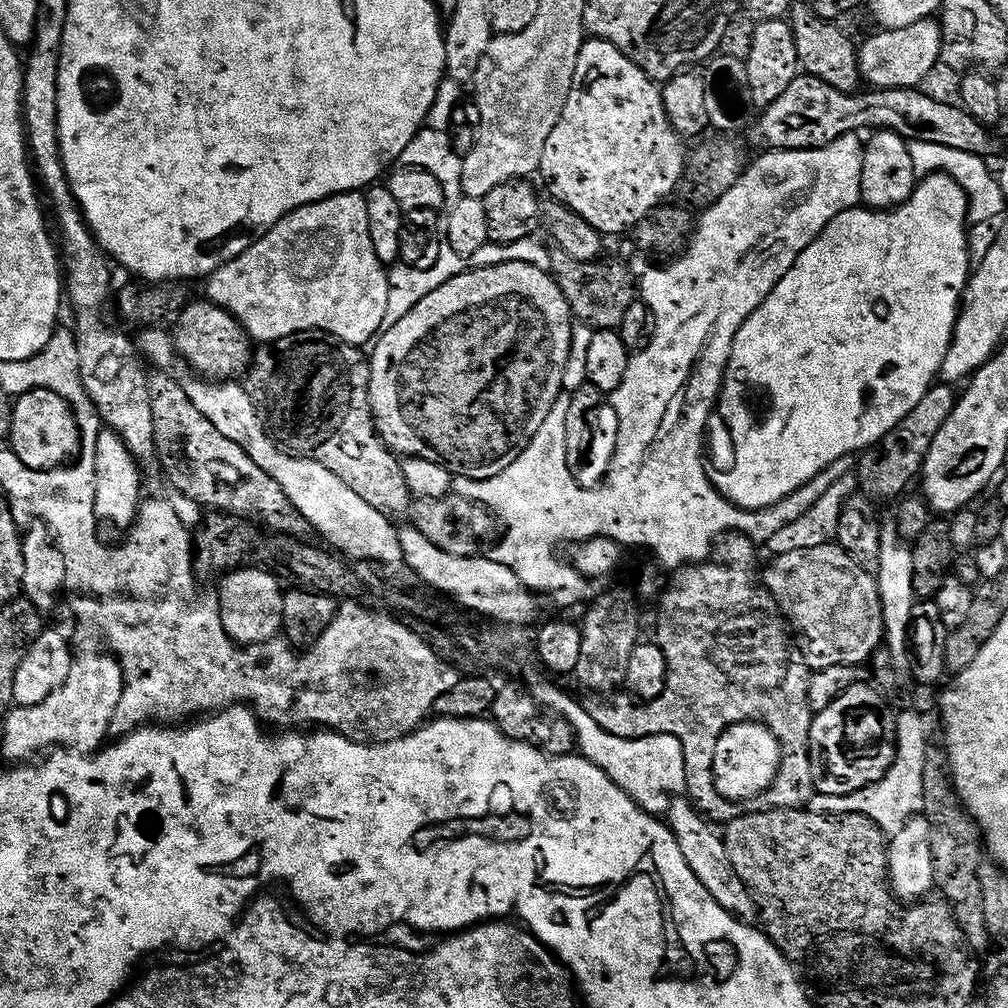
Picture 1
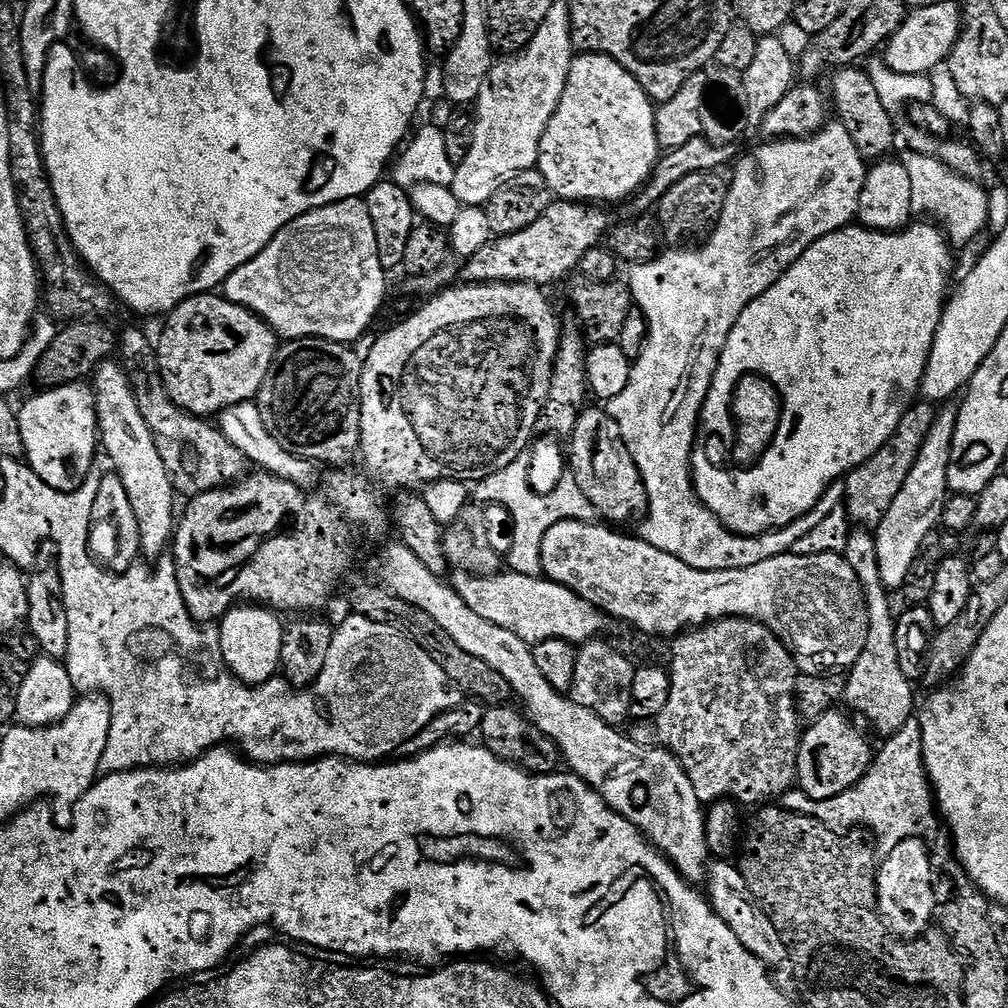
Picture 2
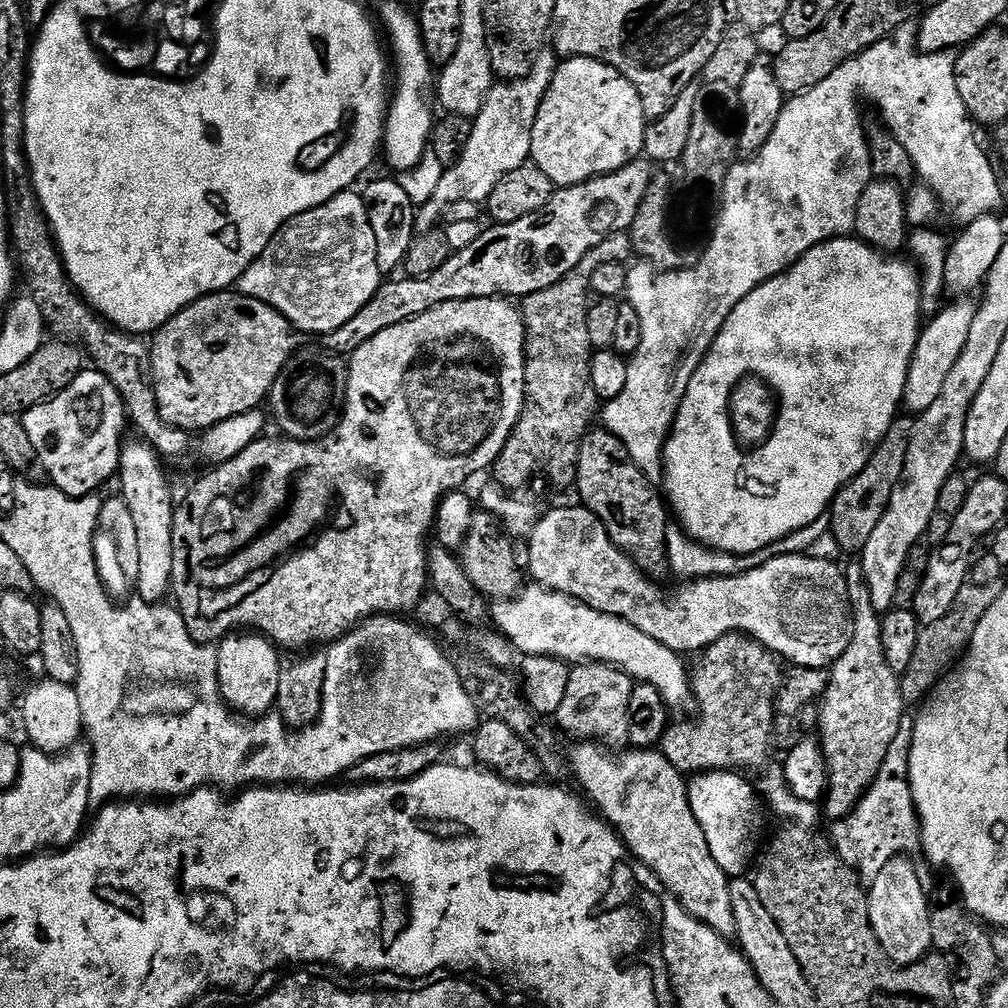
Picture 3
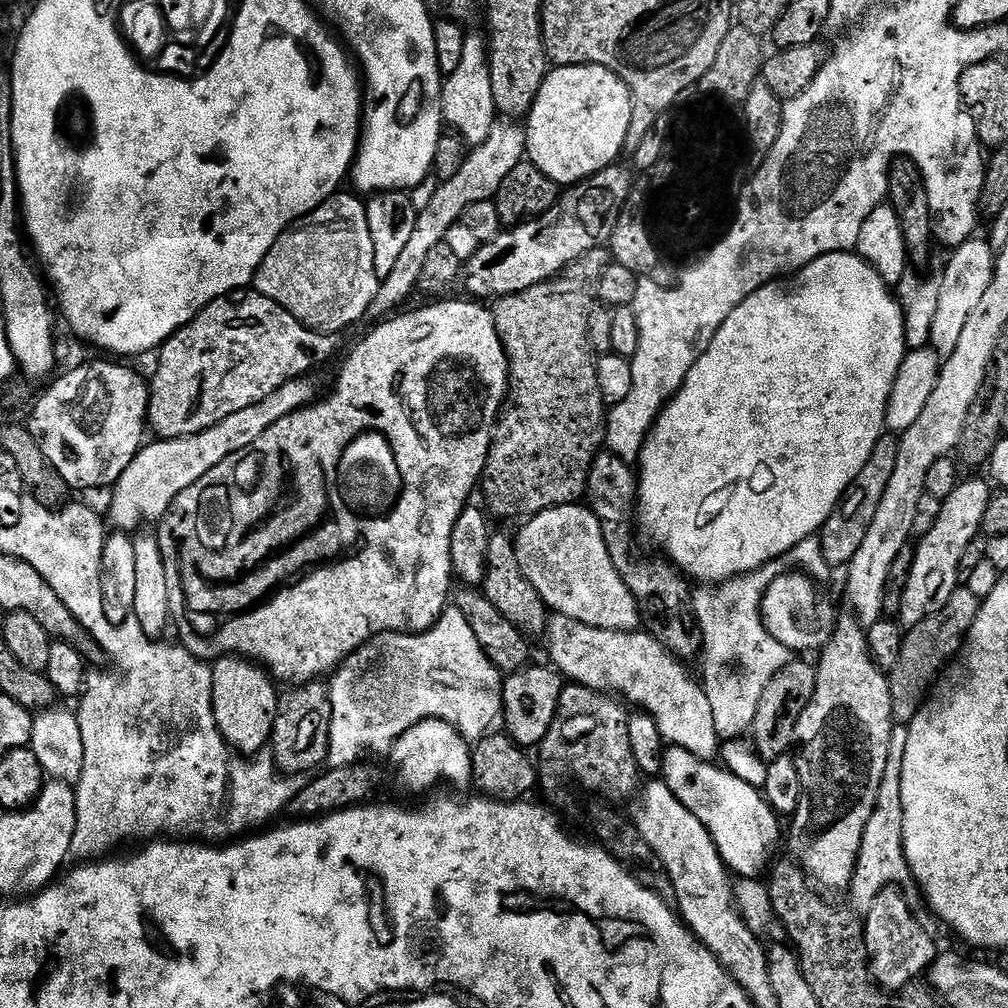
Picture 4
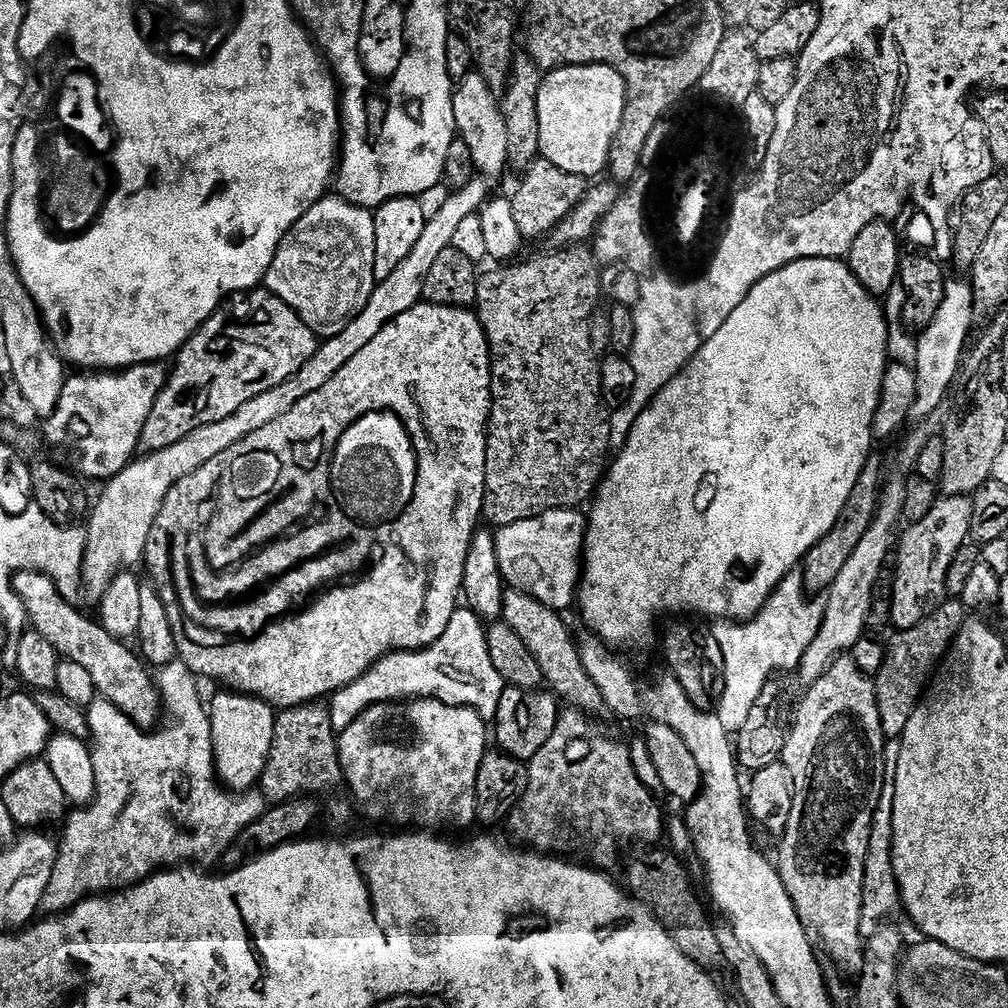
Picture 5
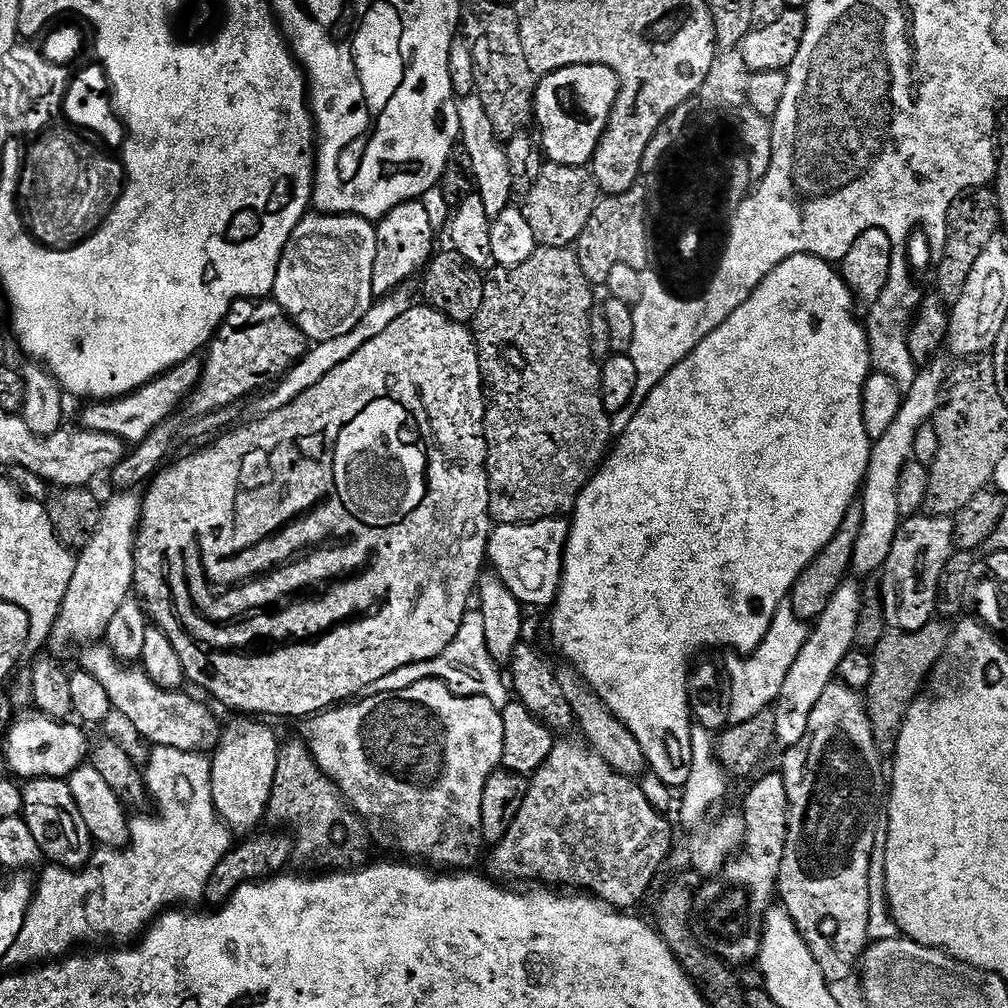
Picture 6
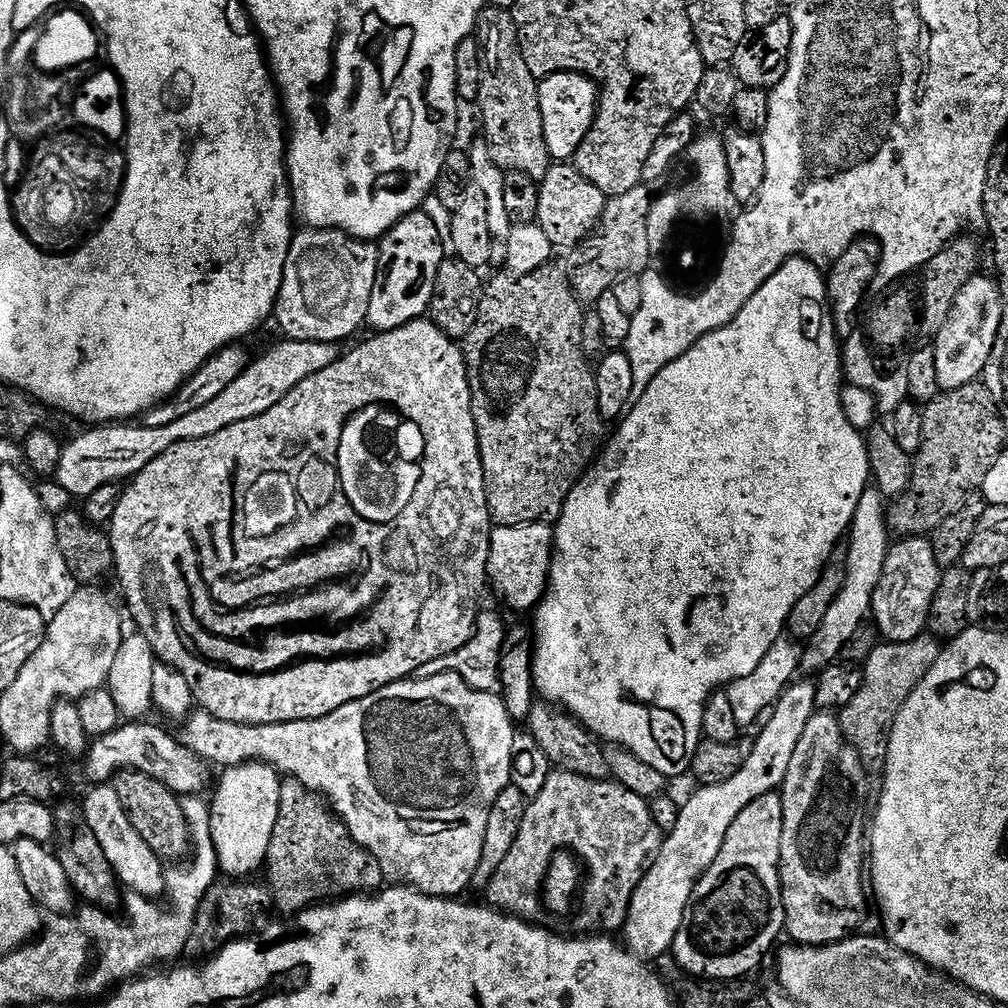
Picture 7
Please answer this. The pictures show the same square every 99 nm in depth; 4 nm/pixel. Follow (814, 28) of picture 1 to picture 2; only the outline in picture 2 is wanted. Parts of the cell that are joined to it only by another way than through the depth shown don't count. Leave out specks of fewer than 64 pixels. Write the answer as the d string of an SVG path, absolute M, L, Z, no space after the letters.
M849 66L847 68L837 69L833 73L833 76L831 77L831 79L832 78L833 78L833 80L832 80L832 96L831 96L831 92L830 92L830 100L831 100L831 103L834 105L835 115L836 115L836 112L838 115L840 115L840 116L837 116L839 123L845 124L845 126L848 127L848 131L851 132L852 141L854 142L854 146L858 150L858 154L860 155L860 157L863 160L865 160L866 162L875 162L877 160L882 160L882 159L891 157L893 155L892 147L894 147L896 144L896 124L894 121L892 121L891 114L888 113L888 111L890 111L889 105L882 98L878 98L878 88L876 87L876 85L873 82L873 78L871 76L871 73L867 69L864 69L864 70L860 69L860 66Z

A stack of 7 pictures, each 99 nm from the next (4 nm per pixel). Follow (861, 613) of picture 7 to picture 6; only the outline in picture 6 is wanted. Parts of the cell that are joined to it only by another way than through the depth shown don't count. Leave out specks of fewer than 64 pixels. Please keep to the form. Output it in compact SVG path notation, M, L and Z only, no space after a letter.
M933 358L917 371L914 386L904 393L898 410L898 418L890 425L890 430L882 434L872 445L870 462L864 475L862 491L858 502L862 506L862 531L858 534L858 542L854 545L852 572L855 575L868 576L871 572L879 573L890 554L890 546L898 534L902 517L898 512L899 474L909 461L913 459L912 447L916 435L922 425L929 423L936 411L940 409L940 401L946 391L949 365L944 365L940 358Z

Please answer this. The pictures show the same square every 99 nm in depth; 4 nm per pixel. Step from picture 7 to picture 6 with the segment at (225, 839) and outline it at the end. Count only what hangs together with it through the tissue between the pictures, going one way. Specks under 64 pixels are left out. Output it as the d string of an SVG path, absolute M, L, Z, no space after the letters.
M240 718L229 732L227 729L223 733L211 757L212 801L221 821L236 834L255 833L268 816L270 790L274 786L274 770L278 770L281 741L276 740L275 734L264 724L267 723Z

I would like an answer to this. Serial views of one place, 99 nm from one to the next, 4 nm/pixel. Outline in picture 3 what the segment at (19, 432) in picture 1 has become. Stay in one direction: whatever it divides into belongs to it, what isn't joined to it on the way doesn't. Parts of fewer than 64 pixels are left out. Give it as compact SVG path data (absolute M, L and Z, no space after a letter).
M85 370L78 374L78 378L74 378L74 382L70 382L70 386L66 386L66 390L62 390L58 395L53 396L51 400L45 402L45 404L39 404L34 406L30 411L25 412L23 417L24 429L26 434L30 434L30 442L34 442L34 450L38 454L40 459L40 465L44 467L44 476L49 480L51 487L62 490L68 496L91 496L93 494L99 493L100 487L107 482L108 479L115 477L120 471L120 449L122 447L122 441L125 439L124 427L127 429L129 427L130 421L128 418L128 413L124 411L124 403L122 398L118 394L118 390L110 382L110 378L106 378L101 372L95 370Z

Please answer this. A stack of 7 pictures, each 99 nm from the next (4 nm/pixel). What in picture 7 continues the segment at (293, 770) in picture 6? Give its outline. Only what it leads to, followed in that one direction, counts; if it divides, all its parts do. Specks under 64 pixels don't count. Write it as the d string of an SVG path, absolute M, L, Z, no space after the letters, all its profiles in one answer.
M284 778L280 782L278 822L274 825L274 838L270 838L267 872L266 883L272 890L275 911L284 912L280 914L295 914L306 908L357 894L375 894L386 884L382 866L378 866L378 858L374 858L368 848L354 842L344 821L332 811L332 805L319 792L310 790L295 778Z

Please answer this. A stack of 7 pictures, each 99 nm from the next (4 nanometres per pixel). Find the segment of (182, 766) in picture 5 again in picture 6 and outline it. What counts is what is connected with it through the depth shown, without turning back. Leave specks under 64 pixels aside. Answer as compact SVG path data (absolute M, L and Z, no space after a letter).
M173 748L151 749L152 757L148 760L148 769L143 769L142 776L146 781L146 792L152 795L152 800L156 803L156 816L136 816L133 815L128 822L128 834L130 843L127 846L100 846L93 851L92 857L83 868L61 868L59 866L48 866L48 869L38 876L39 887L32 893L32 901L26 910L26 922L22 926L22 934L10 946L6 964L12 970L24 970L29 966L40 966L45 962L55 962L71 953L75 944L80 944L83 940L120 940L116 942L132 942L137 939L151 925L152 921L160 915L161 912L169 911L179 900L204 900L204 891L206 882L210 882L210 874L214 874L214 866L228 853L228 849L233 847L234 836L227 824L223 823L216 807L212 801L212 761L207 755L199 752L187 752L186 750L174 750Z

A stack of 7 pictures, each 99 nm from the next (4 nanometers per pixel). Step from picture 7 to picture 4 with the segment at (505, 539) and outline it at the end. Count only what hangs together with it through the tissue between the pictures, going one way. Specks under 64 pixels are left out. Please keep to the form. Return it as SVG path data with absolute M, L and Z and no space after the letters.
M580 502L563 504L540 512L525 524L528 525L514 536L518 566L522 566L522 574L530 578L530 586L538 590L547 608L555 615L611 632L634 632L641 627L640 607L606 550L600 520L592 513L591 508Z

